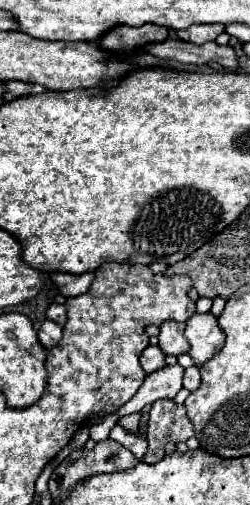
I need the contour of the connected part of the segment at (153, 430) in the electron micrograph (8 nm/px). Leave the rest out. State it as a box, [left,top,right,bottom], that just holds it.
[144,400,194,464]

